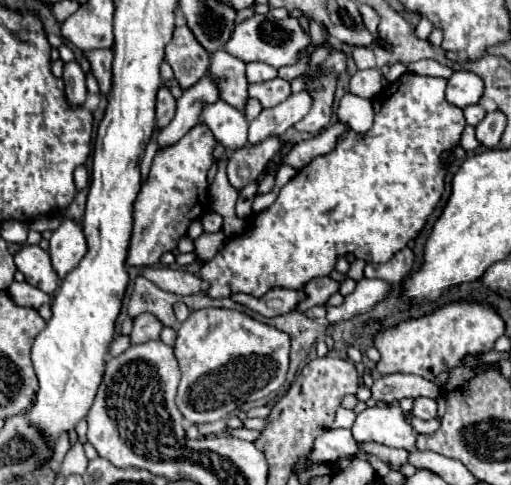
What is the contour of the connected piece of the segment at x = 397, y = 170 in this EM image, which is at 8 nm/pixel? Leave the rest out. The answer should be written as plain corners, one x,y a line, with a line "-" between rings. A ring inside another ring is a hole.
404,73
402,79
398,79
398,83
392,83
390,87
382,89
382,91
372,99
372,101
374,101
374,111
376,111
376,115
374,115
374,127
372,127
368,133
354,133
352,129
348,129
348,131
344,133
344,137
340,139
338,149
334,149
332,153
328,153
328,155
324,155
324,157
316,157
316,159
310,163
310,165
314,167
314,165
322,165
322,163
318,163
320,159
328,159
328,161
324,161
324,167
326,167
326,169
322,171
322,175
318,173
318,169
306,169
306,167
300,169
300,171
296,173
296,177
290,179
290,181
280,189
276,201
274,201
268,209
264,209
264,211
260,211
260,213
254,213
254,217
250,215
250,217
246,219
246,229
244,229
240,235
230,237
230,239
224,243
224,247
216,253
216,257
214,257
212,261
204,263
204,265
200,267
200,271
196,273
196,277
198,277
200,281
206,281
206,283
208,283
208,289
202,291
202,293
206,293
206,295
212,297
212,299
224,299
224,297
230,295
230,291
234,291
234,293
236,293
236,291
242,291
242,293
248,293
248,295
254,295
254,297
262,297
264,293
268,293
270,289
276,289
276,287
284,287
284,289
304,289
304,285
306,285
310,279
330,275
330,273
334,271
336,259
342,257
342,255
346,255
346,253
352,253
354,257
364,259
364,261
368,261
368,263
386,263
386,261
390,261
400,249
404,249
404,247
408,245
408,241
416,239
416,235
418,235
418,233
422,231
422,227
426,225
428,215
434,211
436,203
440,201
440,197
442,197
442,193
444,193
444,175
446,175
446,169
440,165
440,155
442,155
444,149
450,151
454,145
460,143
460,135
462,135
464,127
466,127
462,109
458,109
458,107
446,103
444,91
446,91
446,79
442,79
442,77
422,77
422,75
416,75
416,73
-
316,181
322,181
322,191
320,191
318,195
310,195
310,197
308,197
310,187
314,187

